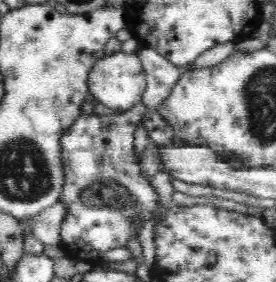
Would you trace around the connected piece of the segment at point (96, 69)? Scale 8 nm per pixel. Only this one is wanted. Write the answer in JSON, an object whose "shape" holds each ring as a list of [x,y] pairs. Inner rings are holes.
{"shape":[[[118,51],[104,55],[88,73],[88,88],[92,95],[113,111],[130,111],[142,102],[147,87],[147,78],[137,53]]]}

